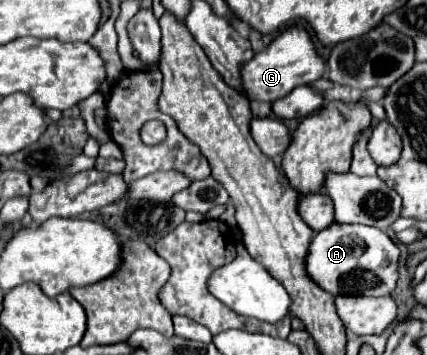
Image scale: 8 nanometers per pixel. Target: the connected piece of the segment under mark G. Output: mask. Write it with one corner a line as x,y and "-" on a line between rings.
288,27
284,29
264,51
256,53
252,61
248,61
242,69
242,81
246,85
246,95
256,101
274,103
286,97
294,87
310,85
316,79
322,79
326,69
326,61
316,51
316,45
304,27

